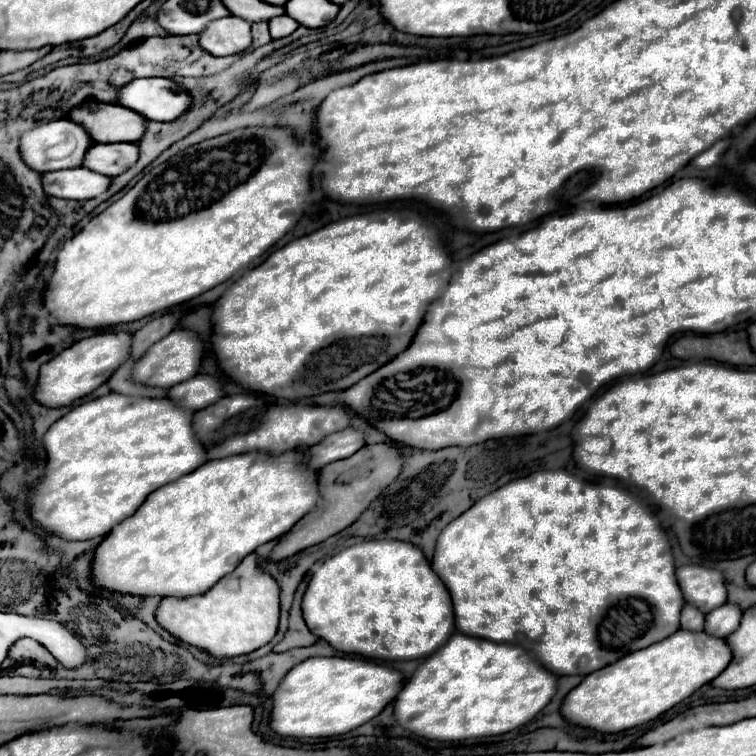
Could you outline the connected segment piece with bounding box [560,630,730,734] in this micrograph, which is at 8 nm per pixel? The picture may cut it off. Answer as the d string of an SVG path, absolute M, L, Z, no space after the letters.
M678 630L674 636L668 636L650 648L632 652L630 656L624 656L622 660L586 676L564 696L560 714L574 726L602 734L618 734L658 718L714 680L726 664L730 664L730 650L724 640L714 640L714 636L706 636L706 632Z

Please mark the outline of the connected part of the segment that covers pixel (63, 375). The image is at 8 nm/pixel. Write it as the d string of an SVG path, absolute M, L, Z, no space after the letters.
M104 332L76 342L74 346L60 352L56 358L40 366L38 382L34 388L34 400L46 408L70 406L74 400L88 396L100 384L104 384L116 368L128 358L132 336L126 332Z

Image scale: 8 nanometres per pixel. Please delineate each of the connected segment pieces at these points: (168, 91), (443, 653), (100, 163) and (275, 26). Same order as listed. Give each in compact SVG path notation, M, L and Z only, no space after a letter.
M136 78L136 80L132 80L132 82L128 82L126 86L120 88L118 104L138 112L146 120L170 122L170 120L176 120L180 114L184 114L188 110L190 96L186 92L182 92L180 86L174 84L168 78Z
M454 632L450 640L428 656L406 680L404 688L394 698L394 718L402 728L428 740L468 740L506 734L530 722L552 700L556 682L558 676L546 672L522 646L496 644Z
M130 142L120 144L92 144L82 160L82 166L104 176L118 176L132 168L138 160L138 146Z
M288 14L274 16L272 20L268 20L268 24L270 24L270 36L272 36L272 38L284 38L284 36L290 36L290 34L298 28L298 22L292 20Z

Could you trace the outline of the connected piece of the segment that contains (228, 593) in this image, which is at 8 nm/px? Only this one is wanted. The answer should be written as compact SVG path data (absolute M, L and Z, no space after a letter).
M250 554L208 592L180 600L164 598L156 608L156 622L178 640L196 646L214 658L242 656L274 638L280 618L278 594L280 588L276 580L270 574L264 574L256 554Z

